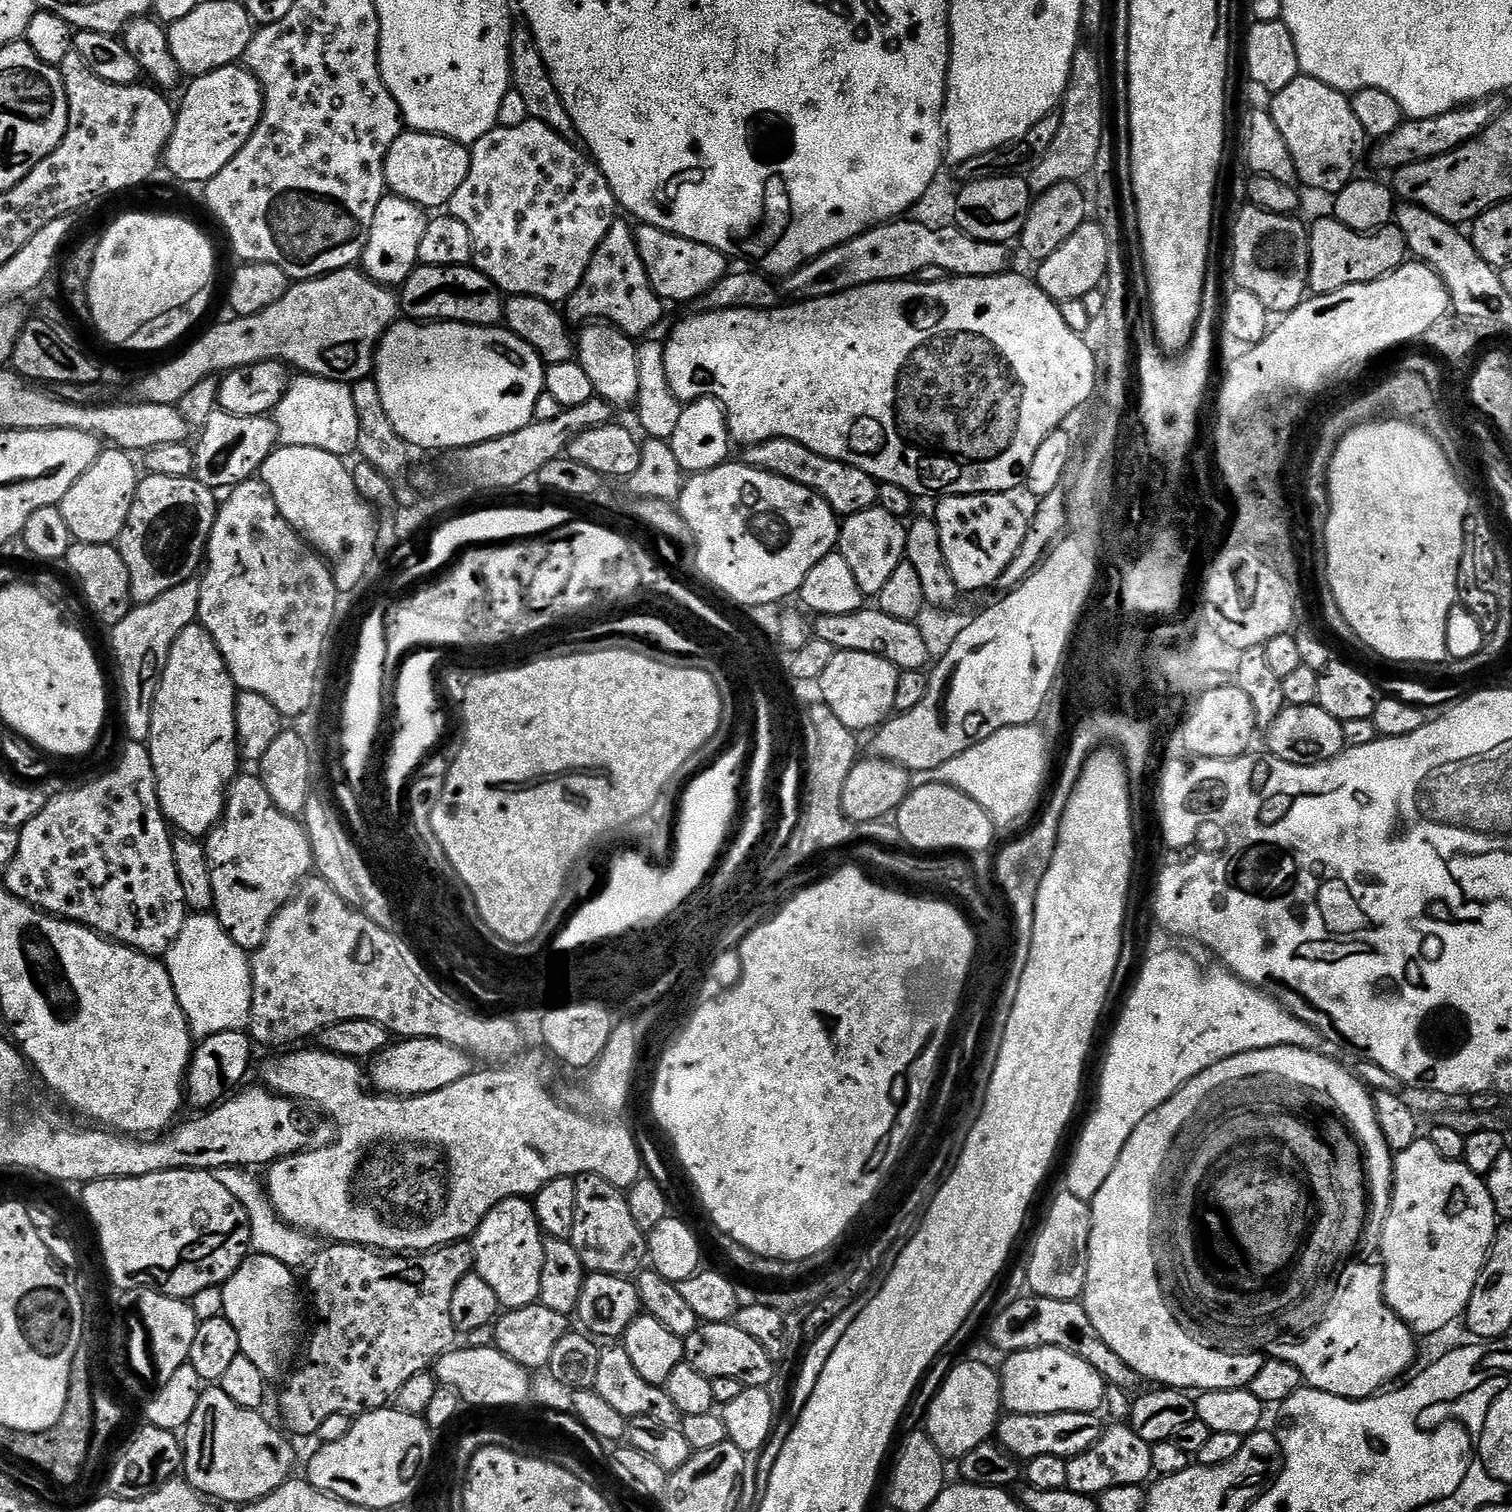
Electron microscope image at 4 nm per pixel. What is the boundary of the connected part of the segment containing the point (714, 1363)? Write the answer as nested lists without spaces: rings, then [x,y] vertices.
[[[701,1322],[694,1334],[683,1337],[684,1359],[698,1374],[707,1376],[709,1380],[718,1378],[734,1378],[743,1386],[750,1388],[767,1388],[772,1377],[777,1375],[778,1368],[775,1368],[774,1357],[766,1354],[750,1334],[738,1330],[734,1322],[726,1324],[706,1324]]]

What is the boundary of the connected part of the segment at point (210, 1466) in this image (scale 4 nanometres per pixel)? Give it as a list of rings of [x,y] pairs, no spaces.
[[[219,1386],[205,1387],[193,1417],[182,1429],[183,1479],[205,1497],[237,1506],[253,1504],[278,1490],[293,1475],[296,1452],[292,1449],[293,1441],[283,1431],[280,1433],[264,1414],[255,1408],[238,1406]]]

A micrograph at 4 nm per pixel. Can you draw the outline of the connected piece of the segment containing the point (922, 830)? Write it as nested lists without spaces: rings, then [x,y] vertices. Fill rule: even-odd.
[[[940,783],[912,788],[897,808],[895,820],[901,838],[909,845],[906,846],[916,852],[984,852],[998,833],[984,807],[957,788]]]

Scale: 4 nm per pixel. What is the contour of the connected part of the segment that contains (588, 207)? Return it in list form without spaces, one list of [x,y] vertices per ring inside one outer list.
[[[529,118],[526,122],[522,122],[522,126],[491,128],[482,138],[478,138],[476,144],[471,145],[472,165],[470,166],[470,174],[466,174],[466,182],[462,182],[462,186],[458,186],[458,190],[454,190],[454,198],[450,198],[450,202],[446,205],[446,212],[447,215],[458,218],[458,222],[462,222],[462,226],[466,226],[466,230],[470,230],[472,264],[508,296],[542,298],[551,304],[563,305],[568,297],[574,294],[574,290],[578,290],[578,286],[602,242],[602,238],[606,238],[610,226],[618,218],[618,205],[602,170],[587,151],[581,150],[579,147],[576,149],[572,143],[573,141],[569,137],[560,136],[550,126]]]

